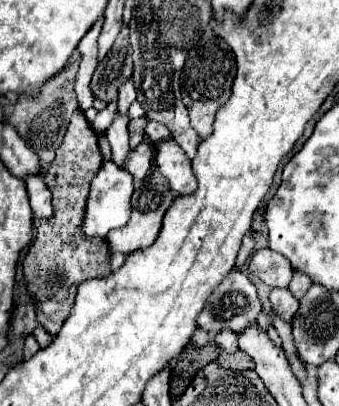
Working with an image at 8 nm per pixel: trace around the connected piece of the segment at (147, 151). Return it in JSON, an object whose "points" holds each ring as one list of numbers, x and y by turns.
{"points":[[142,142,127,156,125,170,131,172,135,180,143,180,151,168,151,162,153,162,153,148,150,144]]}

